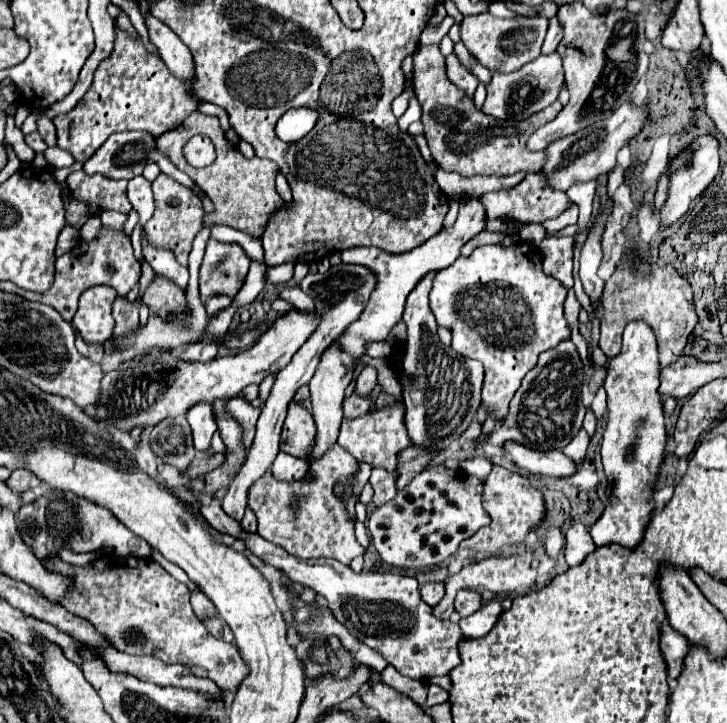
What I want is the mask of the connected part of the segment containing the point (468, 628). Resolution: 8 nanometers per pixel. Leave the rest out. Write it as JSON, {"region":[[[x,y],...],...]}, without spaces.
{"region":[[[493,599],[493,601],[485,603],[485,605],[481,605],[479,611],[475,611],[473,615],[463,617],[459,621],[461,633],[465,637],[471,637],[471,639],[485,637],[491,631],[491,627],[495,625],[495,621],[499,619],[501,611],[503,611],[503,607],[501,607],[501,601],[499,599]]]}

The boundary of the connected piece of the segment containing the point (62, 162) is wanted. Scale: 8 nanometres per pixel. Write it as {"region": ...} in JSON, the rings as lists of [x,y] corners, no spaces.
{"region":[[[47,147],[45,149],[45,159],[49,165],[53,167],[71,167],[73,165],[73,155],[71,153],[65,153],[61,147]]]}

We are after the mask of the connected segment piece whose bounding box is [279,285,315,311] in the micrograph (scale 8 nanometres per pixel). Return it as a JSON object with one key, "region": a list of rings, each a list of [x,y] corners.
{"region":[[[299,285],[283,287],[283,289],[279,291],[279,297],[281,297],[281,299],[291,301],[297,309],[307,309],[307,311],[311,311],[311,309],[315,307],[315,305],[313,305],[313,299],[309,299],[309,295],[307,295],[307,293],[303,293]]]}

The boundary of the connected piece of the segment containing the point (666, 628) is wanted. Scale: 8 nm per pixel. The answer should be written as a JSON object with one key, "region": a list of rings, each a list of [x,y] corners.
{"region":[[[663,621],[661,625],[661,653],[663,653],[663,659],[665,659],[665,665],[667,665],[667,673],[669,677],[677,679],[681,669],[683,669],[683,659],[689,651],[689,643],[683,635],[679,635],[667,621]]]}

